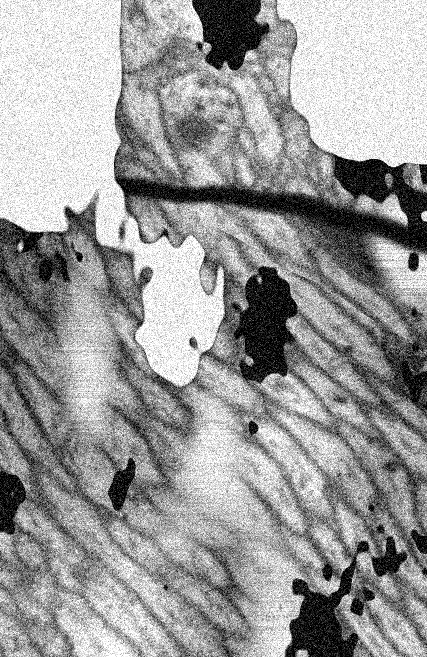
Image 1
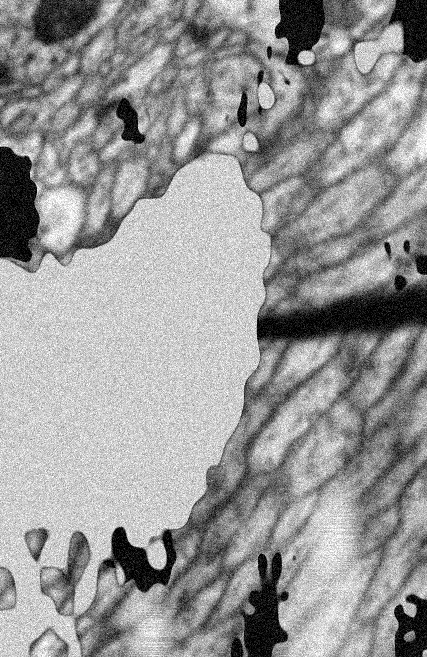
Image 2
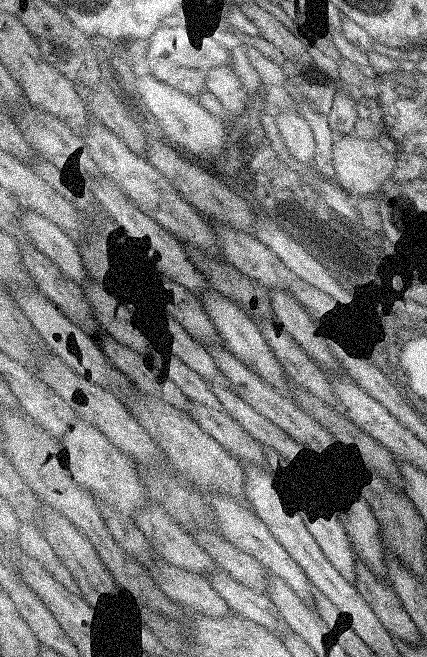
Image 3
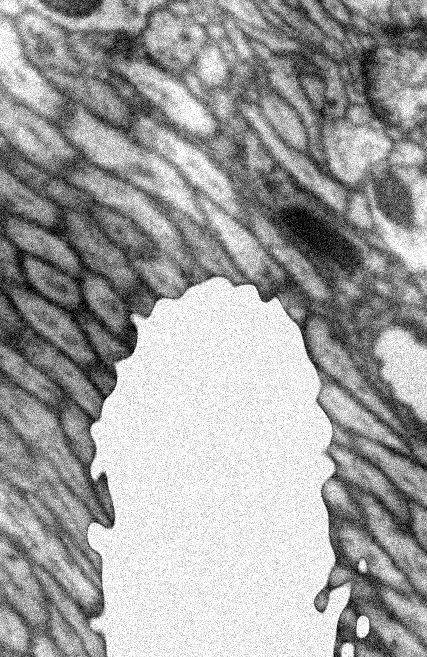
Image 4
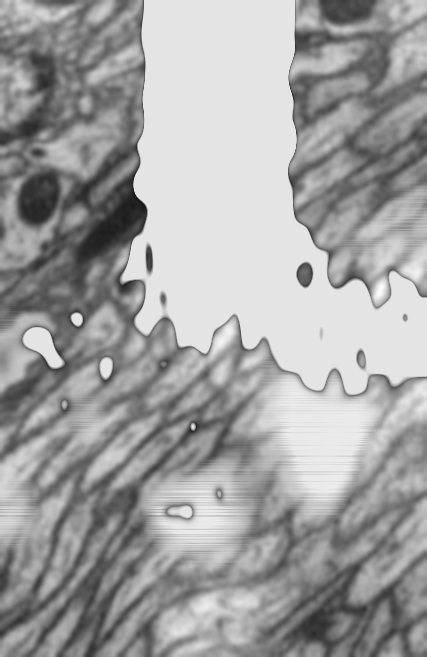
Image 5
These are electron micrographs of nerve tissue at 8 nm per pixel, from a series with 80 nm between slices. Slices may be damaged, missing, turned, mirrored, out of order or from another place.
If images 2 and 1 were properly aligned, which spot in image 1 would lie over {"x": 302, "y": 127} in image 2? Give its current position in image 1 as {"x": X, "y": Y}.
{"x": 128, "y": 131}

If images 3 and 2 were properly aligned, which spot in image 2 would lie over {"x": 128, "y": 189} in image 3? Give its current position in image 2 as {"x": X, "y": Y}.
{"x": 274, "y": 224}

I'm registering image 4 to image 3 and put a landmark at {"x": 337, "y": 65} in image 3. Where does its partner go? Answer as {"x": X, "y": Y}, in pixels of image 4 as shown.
{"x": 328, "y": 53}

